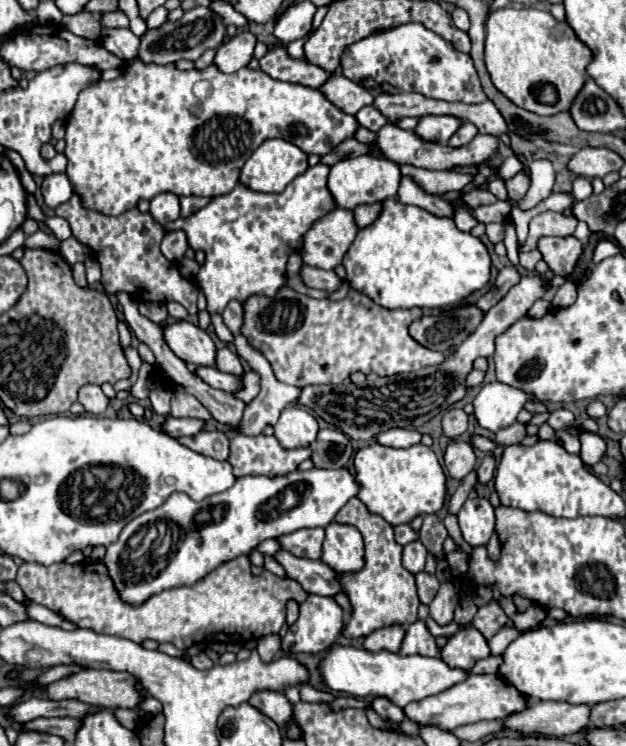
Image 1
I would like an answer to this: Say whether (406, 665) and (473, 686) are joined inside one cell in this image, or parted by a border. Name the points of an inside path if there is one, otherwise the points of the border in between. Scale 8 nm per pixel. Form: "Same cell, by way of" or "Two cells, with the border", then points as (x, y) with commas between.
Two cells, with the border (423, 700), (429, 696), (436, 696), (441, 692), (446, 692), (449, 688), (455, 687), (455, 684), (463, 683), (470, 673)

